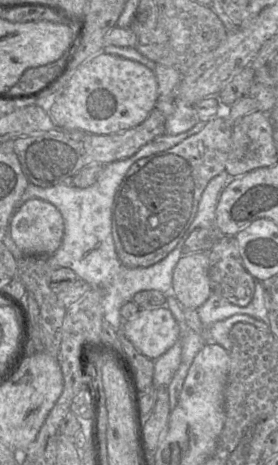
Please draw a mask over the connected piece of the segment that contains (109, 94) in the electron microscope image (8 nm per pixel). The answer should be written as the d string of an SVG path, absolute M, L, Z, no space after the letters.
M99 52L74 71L62 92L48 104L47 112L62 129L106 135L142 123L157 99L158 83L152 70L139 62Z

